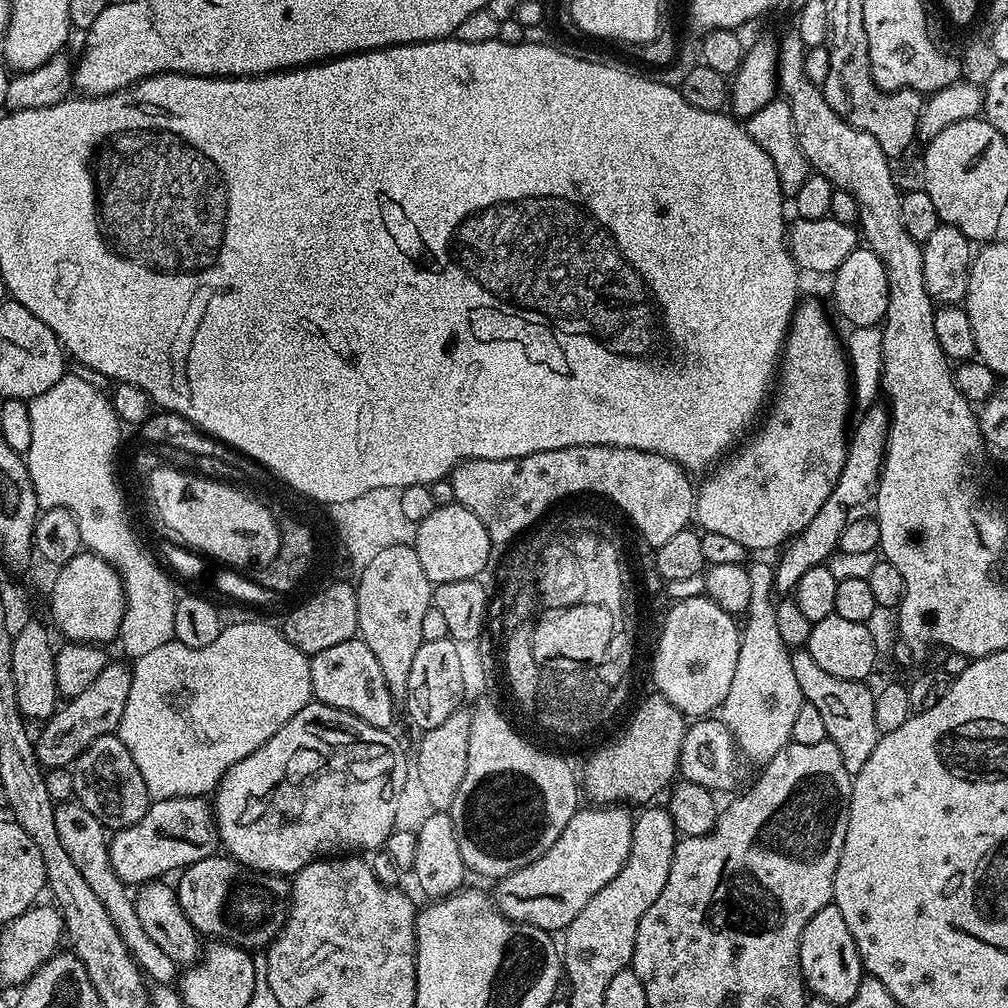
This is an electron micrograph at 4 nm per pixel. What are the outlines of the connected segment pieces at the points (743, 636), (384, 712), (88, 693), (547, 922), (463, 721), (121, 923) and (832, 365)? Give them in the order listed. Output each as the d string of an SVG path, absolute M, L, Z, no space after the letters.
M753 587L746 613L748 625L745 623L740 633L734 682L730 682L730 694L726 694L722 705L722 719L732 731L736 747L747 759L749 756L752 760L760 760L759 762L774 758L778 750L790 743L794 717L801 704L805 703L798 678L794 678L789 649L784 647L782 638L778 635L776 604L768 597L769 589L765 588Z
M353 638L338 642L338 646L330 646L330 650L317 652L309 659L308 665L312 695L319 703L346 710L375 728L393 727L392 719L396 716L397 705L386 686L386 678L382 678L378 658L374 658L370 646L366 646L363 640Z
M116 661L109 662L106 670L98 674L98 679L83 694L71 697L65 706L57 707L49 720L43 721L40 737L35 737L37 760L44 770L68 768L76 761L78 754L103 736L113 735L119 729L126 700L130 694L131 669Z
M620 804L588 807L592 808L581 807L566 822L558 842L542 858L495 881L494 903L503 916L520 924L532 924L544 932L563 933L582 914L582 906L622 870L630 854L633 813Z
M457 710L442 722L442 726L434 726L434 730L423 733L419 738L420 745L414 756L414 776L420 779L420 788L428 799L428 808L438 812L448 812L454 798L458 794L458 786L462 786L462 778L466 778L466 766L470 758L470 722L472 712Z
M59 801L55 805L56 831L62 847L70 859L80 870L86 883L94 891L96 898L102 902L112 924L122 938L128 953L136 960L141 971L151 980L153 985L171 985L178 976L178 965L172 961L170 954L164 953L159 946L154 946L154 941L146 934L142 922L136 913L136 901L129 885L118 878L109 860L108 832L101 821L94 817L79 801Z
M801 299L792 313L788 336L784 339L784 351L778 365L778 383L770 400L770 408L771 404L772 413L759 421L755 429L756 437L749 444L741 443L723 461L724 468L717 467L708 474L713 476L705 475L704 485L701 488L699 485L696 492L695 523L700 523L699 527L704 532L734 538L734 542L742 542L742 546L749 550L779 549L806 526L810 526L810 518L814 518L814 514L822 510L822 502L830 498L846 462L848 441L844 423L848 420L848 404L850 406L849 362L841 337L840 340L836 337L823 306L816 300Z

